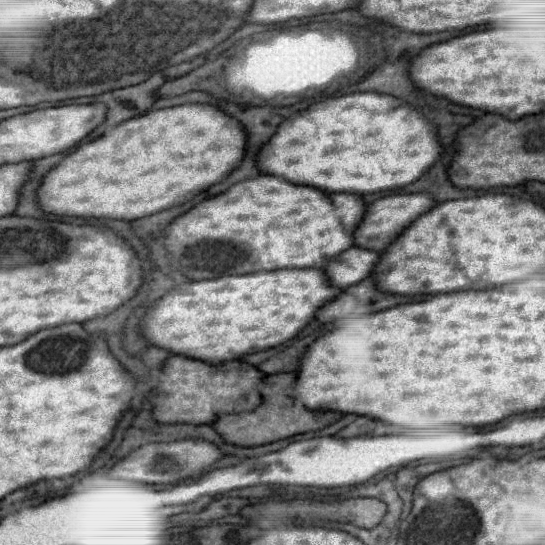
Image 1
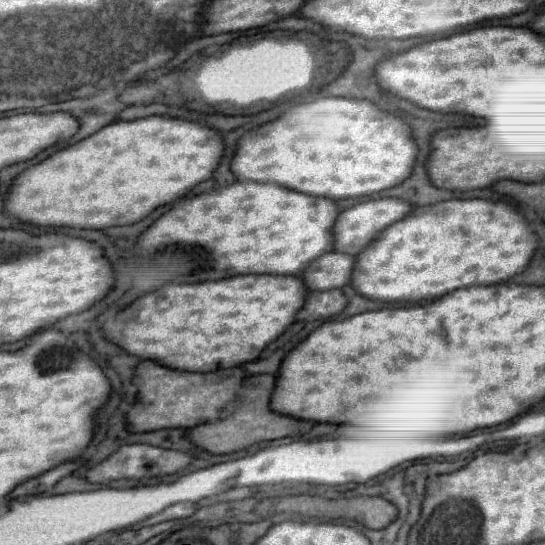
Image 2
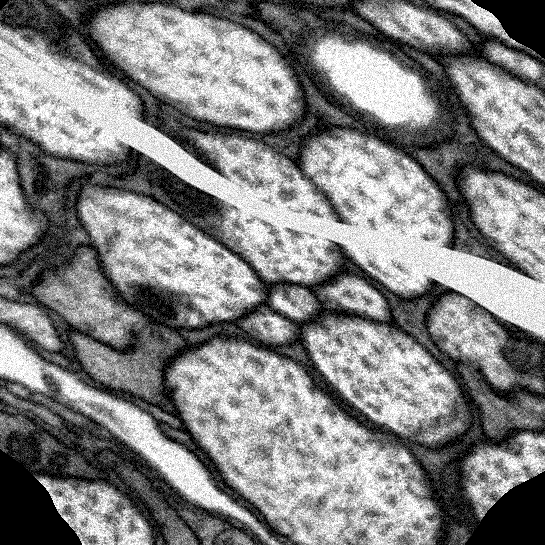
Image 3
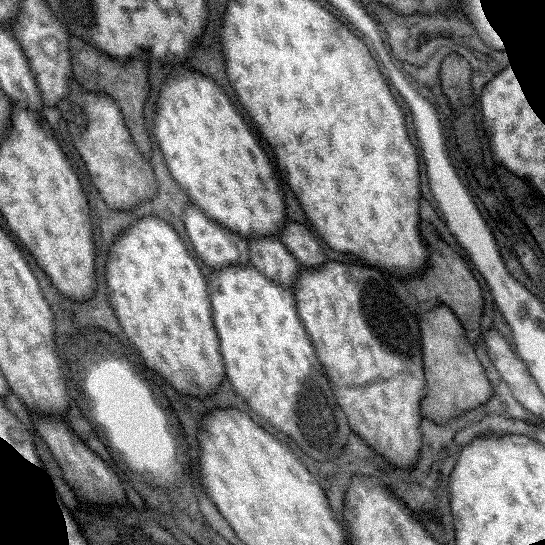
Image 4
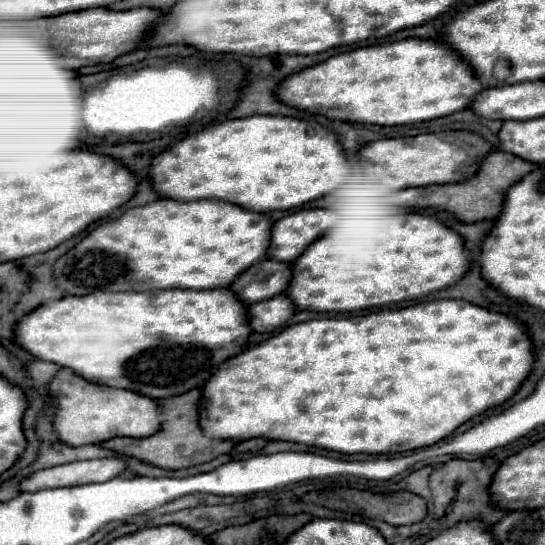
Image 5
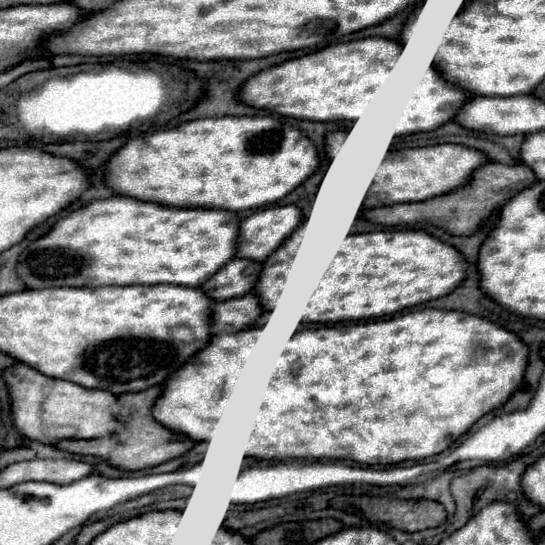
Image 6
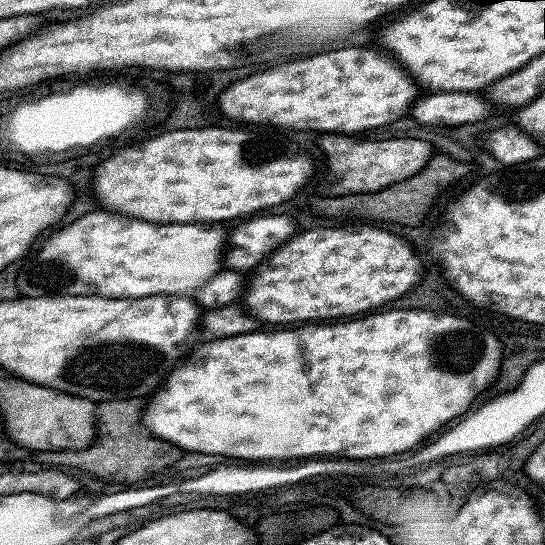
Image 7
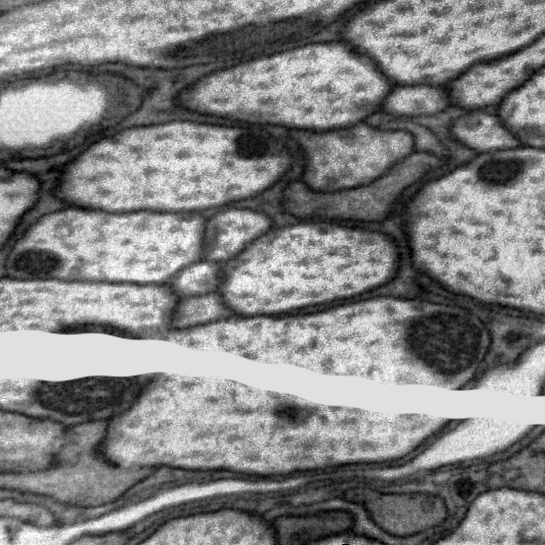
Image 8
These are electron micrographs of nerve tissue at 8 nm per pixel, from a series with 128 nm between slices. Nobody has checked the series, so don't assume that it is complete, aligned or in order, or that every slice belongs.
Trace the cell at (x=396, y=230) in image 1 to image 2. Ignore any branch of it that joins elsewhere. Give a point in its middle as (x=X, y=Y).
(x=356, y=227)

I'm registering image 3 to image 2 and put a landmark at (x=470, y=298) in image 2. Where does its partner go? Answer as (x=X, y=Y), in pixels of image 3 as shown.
(x=389, y=444)

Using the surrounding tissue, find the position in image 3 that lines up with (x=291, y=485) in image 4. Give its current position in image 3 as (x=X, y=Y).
(x=166, y=80)

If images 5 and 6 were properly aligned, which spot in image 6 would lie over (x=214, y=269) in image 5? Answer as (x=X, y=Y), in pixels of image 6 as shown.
(x=204, y=264)

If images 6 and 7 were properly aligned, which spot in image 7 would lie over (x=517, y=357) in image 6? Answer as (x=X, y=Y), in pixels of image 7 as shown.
(x=508, y=353)

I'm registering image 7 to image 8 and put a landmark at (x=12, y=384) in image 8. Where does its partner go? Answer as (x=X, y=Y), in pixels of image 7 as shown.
(x=15, y=360)

